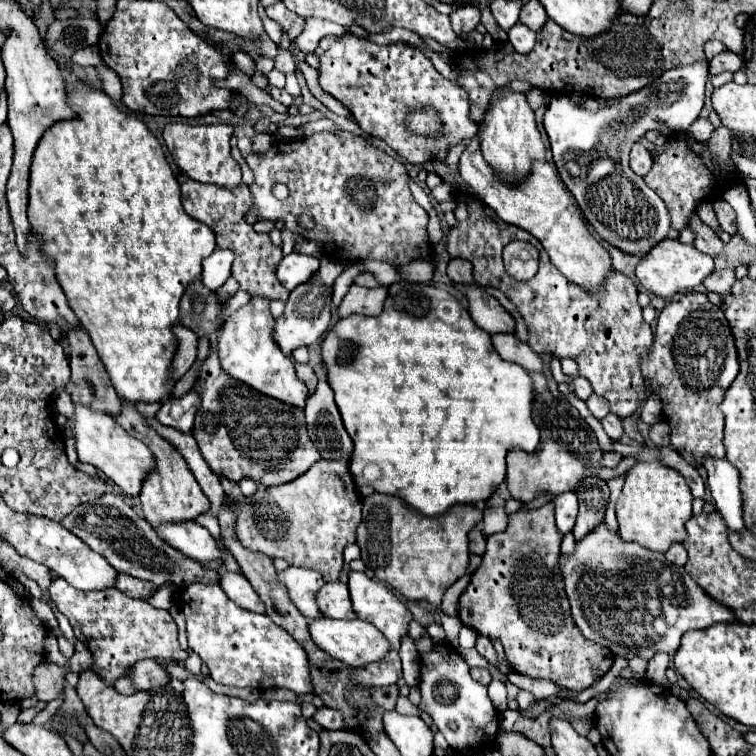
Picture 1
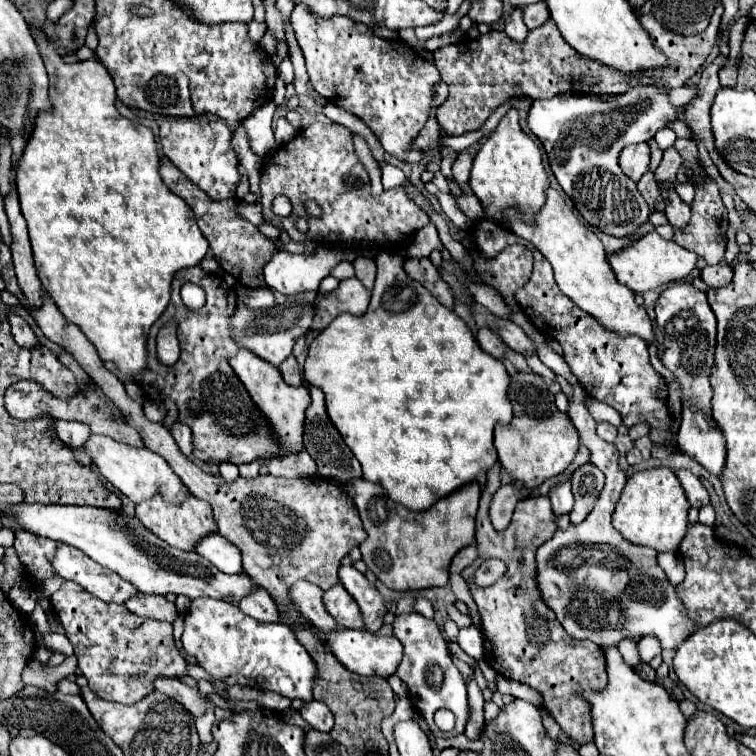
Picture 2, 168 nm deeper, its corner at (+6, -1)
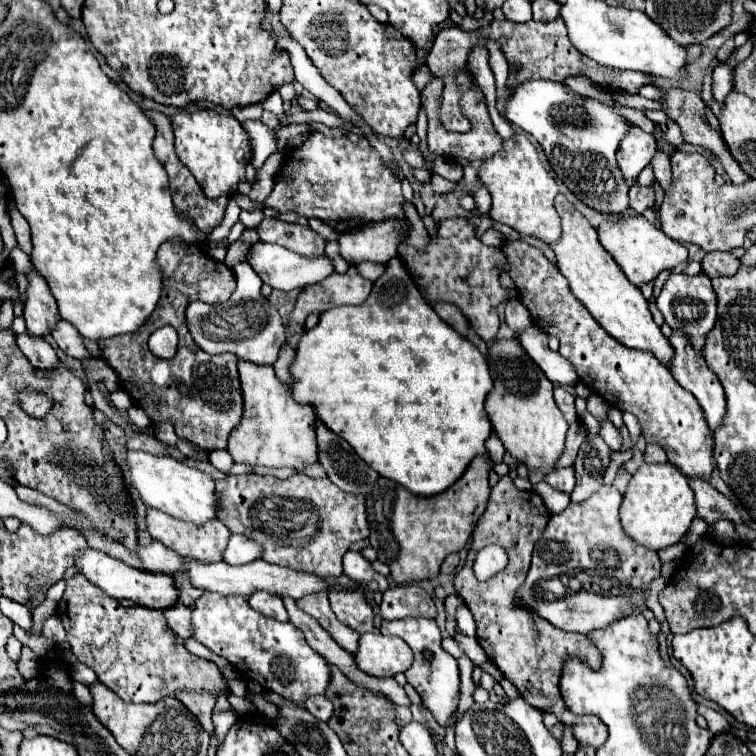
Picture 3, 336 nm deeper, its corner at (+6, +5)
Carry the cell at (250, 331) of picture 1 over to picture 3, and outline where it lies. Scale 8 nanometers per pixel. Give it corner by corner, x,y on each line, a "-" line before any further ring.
239,360
239,378
241,378
241,390
243,390
243,416
237,424
237,430
229,436
227,452
233,456
235,462
249,464
249,466
269,466
269,468
293,468
303,470
315,462
317,458
317,436
315,436
315,410
311,406
297,404
291,394
289,386
281,384
273,372
271,366
259,366
251,362

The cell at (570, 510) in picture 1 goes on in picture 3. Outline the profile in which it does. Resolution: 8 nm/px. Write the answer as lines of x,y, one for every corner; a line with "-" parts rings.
569,466
569,468
555,468
551,474
545,476
545,482
549,486
569,494
575,488
575,470
573,470
573,466

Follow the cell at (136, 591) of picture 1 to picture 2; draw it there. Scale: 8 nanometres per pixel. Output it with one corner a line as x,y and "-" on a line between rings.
139,592
133,598
129,598
125,602
125,606
139,616
147,616
147,618
155,618
155,620
173,622
177,618
175,604
169,602
165,596
145,596
143,592

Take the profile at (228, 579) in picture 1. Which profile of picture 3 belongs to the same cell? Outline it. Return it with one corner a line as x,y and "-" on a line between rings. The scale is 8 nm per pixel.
257,592
257,594
251,594
249,596
249,604
253,610
273,618
273,620
279,620
279,622
287,622
287,610
283,606
283,600
279,596
273,596
269,592

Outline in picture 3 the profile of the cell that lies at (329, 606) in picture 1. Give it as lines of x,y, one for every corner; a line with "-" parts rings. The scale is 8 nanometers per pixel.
331,590
329,602
335,616
359,634
373,630
375,612
361,590

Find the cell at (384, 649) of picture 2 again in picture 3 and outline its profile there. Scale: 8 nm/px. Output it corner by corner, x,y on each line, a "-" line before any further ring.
367,632
361,634
355,662
369,676
395,676
413,664
413,652
401,638

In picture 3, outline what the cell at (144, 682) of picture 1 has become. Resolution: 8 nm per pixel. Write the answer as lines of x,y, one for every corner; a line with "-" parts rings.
179,690
177,698
197,716
197,720
201,722
201,726
211,734
215,730
213,722
211,722
211,710
217,702
217,698
209,692
189,692
189,690

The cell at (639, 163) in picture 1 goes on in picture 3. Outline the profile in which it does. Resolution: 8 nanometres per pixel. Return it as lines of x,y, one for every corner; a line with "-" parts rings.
629,124
629,130
625,138
619,142
617,150
617,162
623,170
623,178
627,186
633,186
639,172
651,162
651,158
657,152
657,142
653,134
643,132
639,126

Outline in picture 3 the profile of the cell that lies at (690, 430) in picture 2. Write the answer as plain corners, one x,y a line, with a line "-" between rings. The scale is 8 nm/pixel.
673,330
669,340
675,348
675,356
671,360
671,374
685,390
689,390
697,398
697,402
701,404
701,408
705,412
705,418
707,418
711,432
715,432
725,416
725,394
723,394
723,386
719,384
719,378
713,374
713,370
709,370
705,358
701,354
695,354
693,346
689,346
689,338
685,338
681,334
681,330

